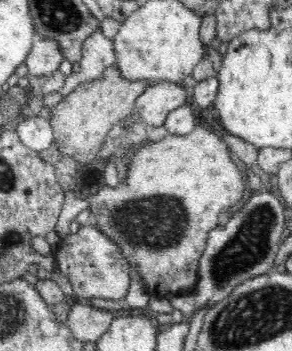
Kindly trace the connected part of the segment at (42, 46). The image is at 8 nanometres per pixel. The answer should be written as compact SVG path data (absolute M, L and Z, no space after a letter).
M36 38L24 63L28 75L43 76L58 70L60 62L65 59L57 42L49 39Z

